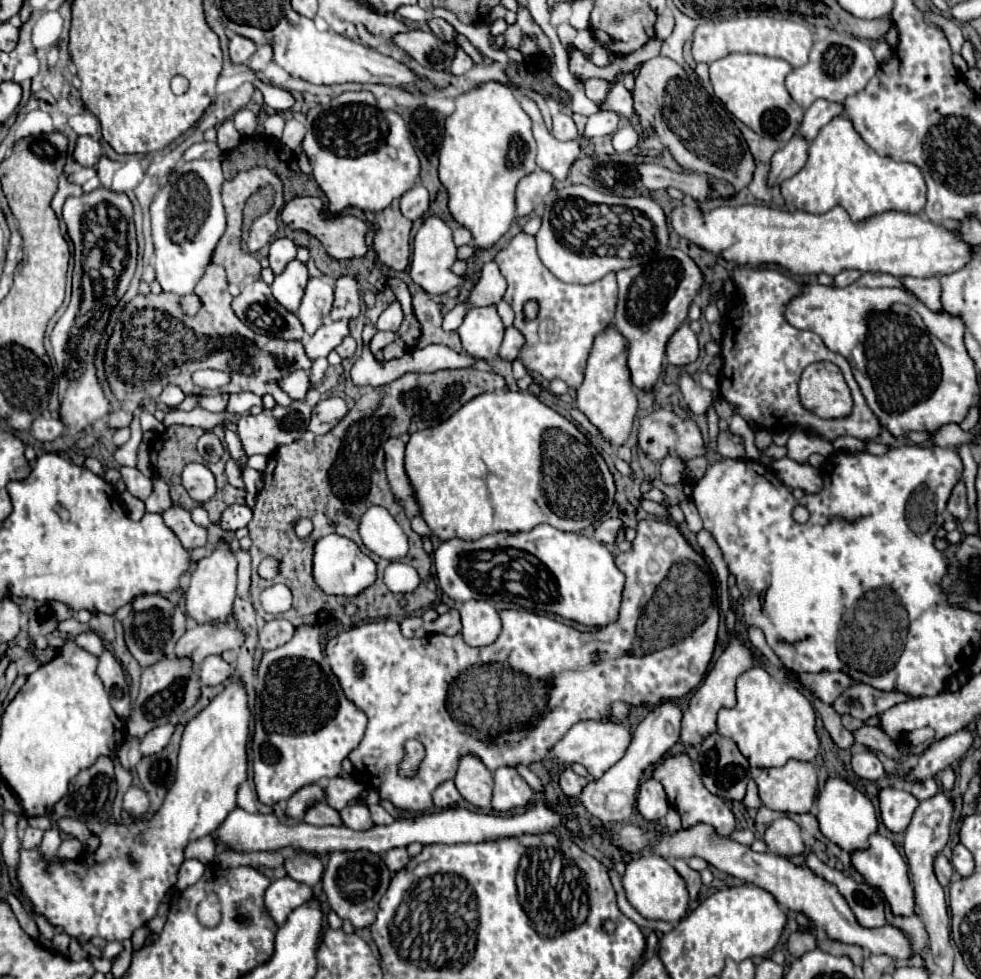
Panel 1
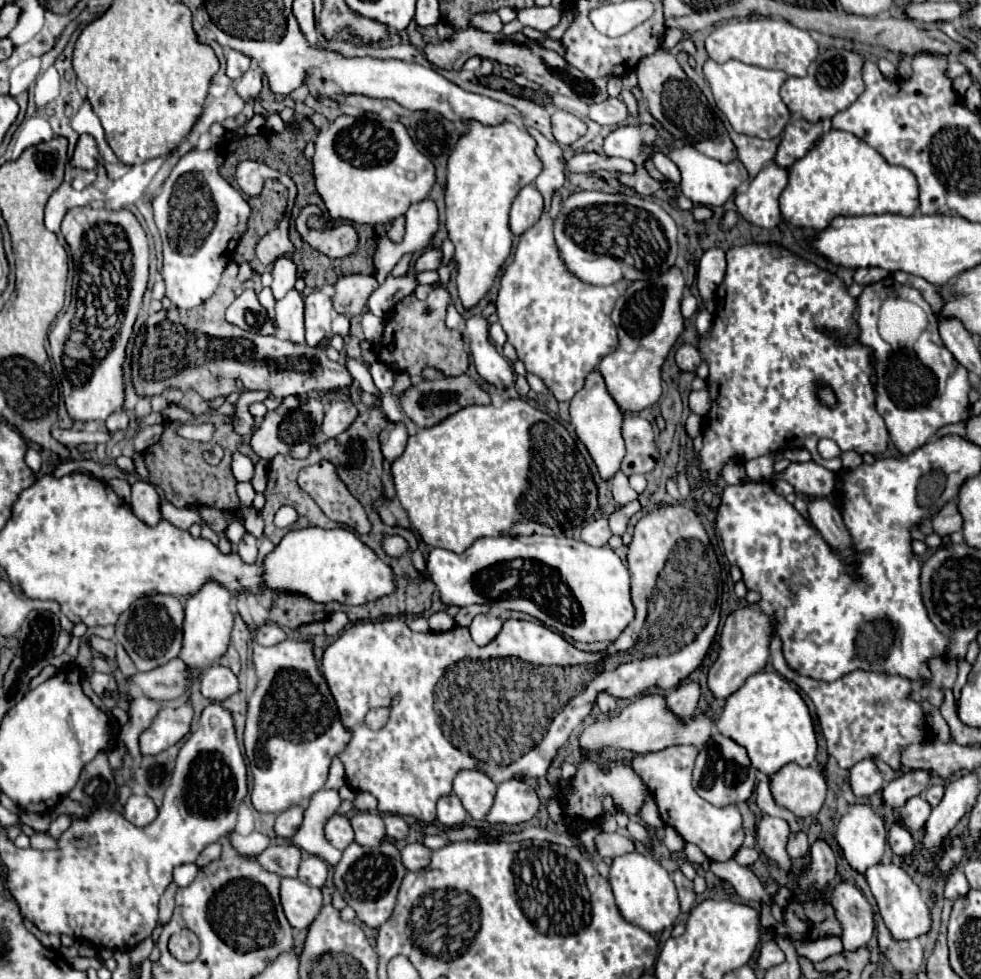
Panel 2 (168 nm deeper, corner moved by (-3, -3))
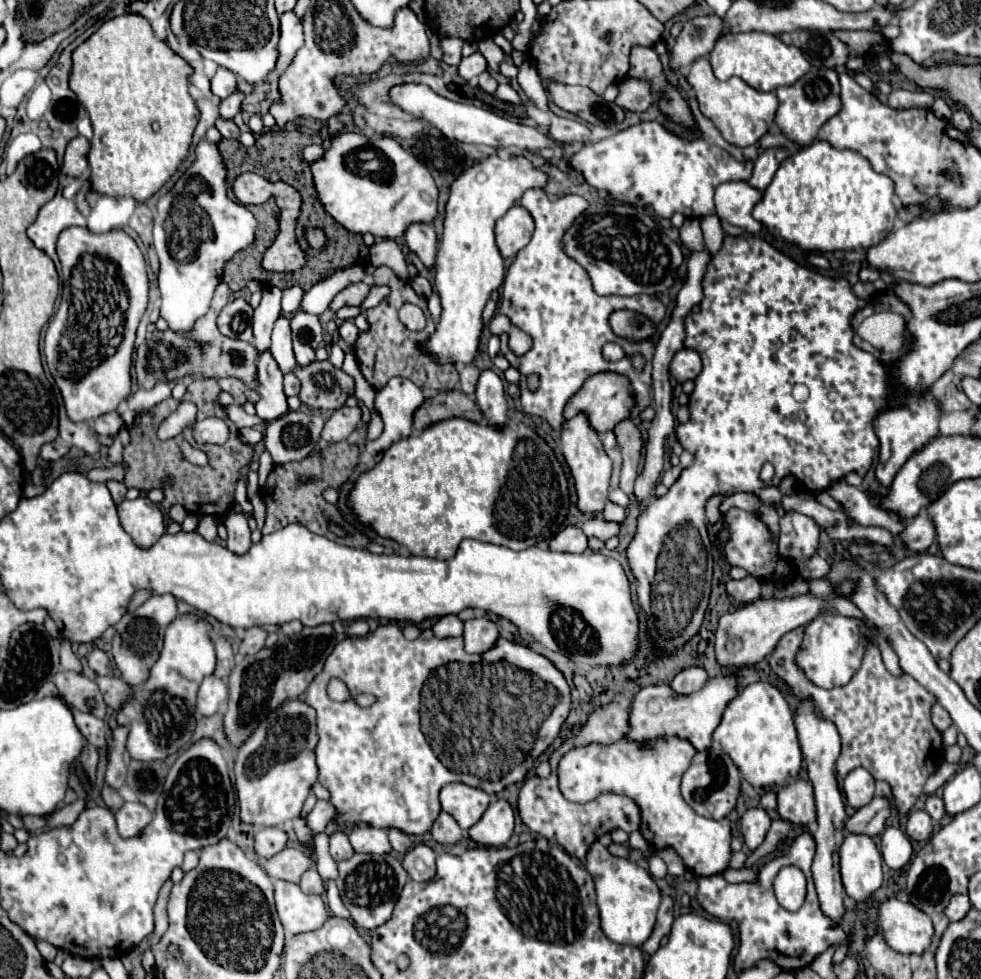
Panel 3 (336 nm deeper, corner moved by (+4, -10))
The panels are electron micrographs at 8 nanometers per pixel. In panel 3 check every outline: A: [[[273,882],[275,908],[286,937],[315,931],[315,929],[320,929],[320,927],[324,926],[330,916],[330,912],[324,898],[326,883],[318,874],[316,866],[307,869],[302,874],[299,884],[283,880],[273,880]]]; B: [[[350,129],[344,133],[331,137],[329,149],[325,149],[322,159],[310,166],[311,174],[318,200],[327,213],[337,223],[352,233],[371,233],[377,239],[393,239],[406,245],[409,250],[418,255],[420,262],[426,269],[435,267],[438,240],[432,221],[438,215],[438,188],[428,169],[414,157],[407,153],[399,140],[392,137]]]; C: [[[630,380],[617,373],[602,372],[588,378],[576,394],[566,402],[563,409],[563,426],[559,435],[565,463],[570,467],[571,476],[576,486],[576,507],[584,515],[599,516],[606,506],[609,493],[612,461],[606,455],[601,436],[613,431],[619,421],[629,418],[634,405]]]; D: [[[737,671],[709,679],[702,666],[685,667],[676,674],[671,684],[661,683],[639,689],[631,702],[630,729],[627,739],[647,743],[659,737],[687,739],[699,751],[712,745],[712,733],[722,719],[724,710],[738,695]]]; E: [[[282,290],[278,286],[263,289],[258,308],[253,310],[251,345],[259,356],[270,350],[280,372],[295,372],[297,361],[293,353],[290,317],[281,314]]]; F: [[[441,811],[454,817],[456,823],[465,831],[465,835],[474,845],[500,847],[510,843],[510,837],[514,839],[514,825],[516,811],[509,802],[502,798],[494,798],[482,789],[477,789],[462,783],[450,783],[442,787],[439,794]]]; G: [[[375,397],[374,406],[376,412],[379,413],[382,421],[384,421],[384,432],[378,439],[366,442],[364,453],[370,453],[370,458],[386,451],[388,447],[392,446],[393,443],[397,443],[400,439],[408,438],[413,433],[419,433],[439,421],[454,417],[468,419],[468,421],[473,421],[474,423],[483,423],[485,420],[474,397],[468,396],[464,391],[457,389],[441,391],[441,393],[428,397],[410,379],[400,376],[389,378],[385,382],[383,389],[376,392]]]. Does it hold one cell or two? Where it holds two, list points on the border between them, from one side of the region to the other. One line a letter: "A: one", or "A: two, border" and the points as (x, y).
A: two, border (299, 884), (303, 892), (323, 896)
B: two, border (431, 224), (426, 222), (413, 223), (404, 232), (402, 241)
C: two, border (563, 422), (581, 413), (589, 426), (600, 436)
D: two, border (708, 678), (699, 689), (688, 694), (677, 693), (671, 687), (671, 684)
E: two, border (281, 314), (273, 323), (269, 349)
F: two, border (492, 798), (479, 819), (465, 831)
G: two, border (427, 396), (412, 415), (412, 429), (414, 432)

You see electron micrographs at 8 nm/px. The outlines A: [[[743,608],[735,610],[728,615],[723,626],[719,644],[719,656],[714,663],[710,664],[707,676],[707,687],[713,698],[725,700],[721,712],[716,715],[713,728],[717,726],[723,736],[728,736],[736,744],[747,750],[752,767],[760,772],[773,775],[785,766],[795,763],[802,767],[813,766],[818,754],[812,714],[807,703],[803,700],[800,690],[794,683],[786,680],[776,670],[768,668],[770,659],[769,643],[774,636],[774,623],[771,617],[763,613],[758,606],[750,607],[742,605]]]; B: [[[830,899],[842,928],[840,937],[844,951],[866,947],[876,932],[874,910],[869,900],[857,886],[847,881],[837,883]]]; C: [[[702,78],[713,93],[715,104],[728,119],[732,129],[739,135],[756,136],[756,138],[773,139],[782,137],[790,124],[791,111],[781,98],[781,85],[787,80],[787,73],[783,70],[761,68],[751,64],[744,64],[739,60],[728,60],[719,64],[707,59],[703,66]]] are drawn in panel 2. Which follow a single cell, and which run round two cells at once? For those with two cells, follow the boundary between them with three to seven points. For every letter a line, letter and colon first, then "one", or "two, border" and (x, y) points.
A: two, border (767, 668), (753, 673), (733, 693), (724, 699)
B: one
C: one

